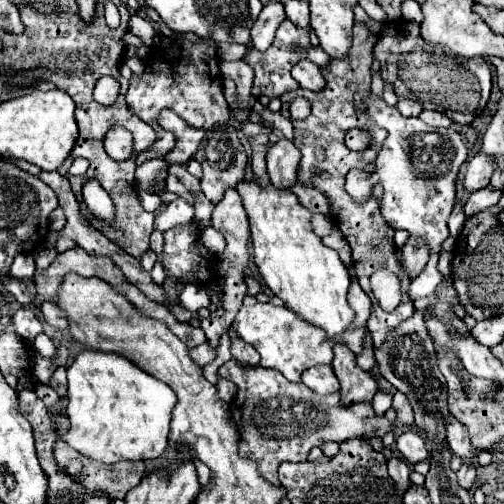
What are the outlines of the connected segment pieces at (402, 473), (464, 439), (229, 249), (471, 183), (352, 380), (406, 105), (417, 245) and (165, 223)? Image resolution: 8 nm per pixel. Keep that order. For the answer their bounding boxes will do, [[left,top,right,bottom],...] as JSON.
[[387,456,411,492],[447,418,475,460],[201,188,251,348],[463,154,493,192],[333,344,379,406],[397,98,423,116],[401,242,429,280],[155,198,193,232]]

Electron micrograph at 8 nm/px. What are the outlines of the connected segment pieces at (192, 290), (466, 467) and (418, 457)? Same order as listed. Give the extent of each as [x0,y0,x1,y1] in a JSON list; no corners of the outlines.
[[179,284,209,312],[457,462,475,490],[397,430,427,464]]

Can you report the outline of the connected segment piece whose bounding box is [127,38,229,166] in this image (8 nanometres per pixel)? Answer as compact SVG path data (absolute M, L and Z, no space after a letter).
M173 38L173 42L167 44L167 48L159 48L151 52L143 76L131 78L131 86L127 92L127 106L135 116L139 116L143 122L147 122L157 132L155 146L151 146L151 150L145 150L143 154L137 154L135 158L137 166L153 158L163 158L175 146L175 136L157 124L157 114L161 110L167 110L167 108L173 110L193 128L211 130L215 126L227 124L229 106L223 98L223 88L221 88L221 78L219 78L219 68L217 68L217 54L215 54L213 42L203 40L203 42L193 44L183 38Z

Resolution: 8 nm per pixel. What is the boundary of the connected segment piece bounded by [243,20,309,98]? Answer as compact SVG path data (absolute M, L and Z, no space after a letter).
M283 20L281 26L277 28L277 34L275 34L275 40L273 44L265 50L265 52L259 52L259 50L251 50L243 56L243 60L253 68L255 72L255 80L253 80L253 88L251 88L251 94L255 98L259 98L261 94L265 96L281 96L283 92L289 92L289 90L295 90L299 88L299 84L293 80L291 76L291 66L299 60L299 58L305 58L305 50L309 46L309 32L307 30L299 30L295 24L291 24L289 20Z

